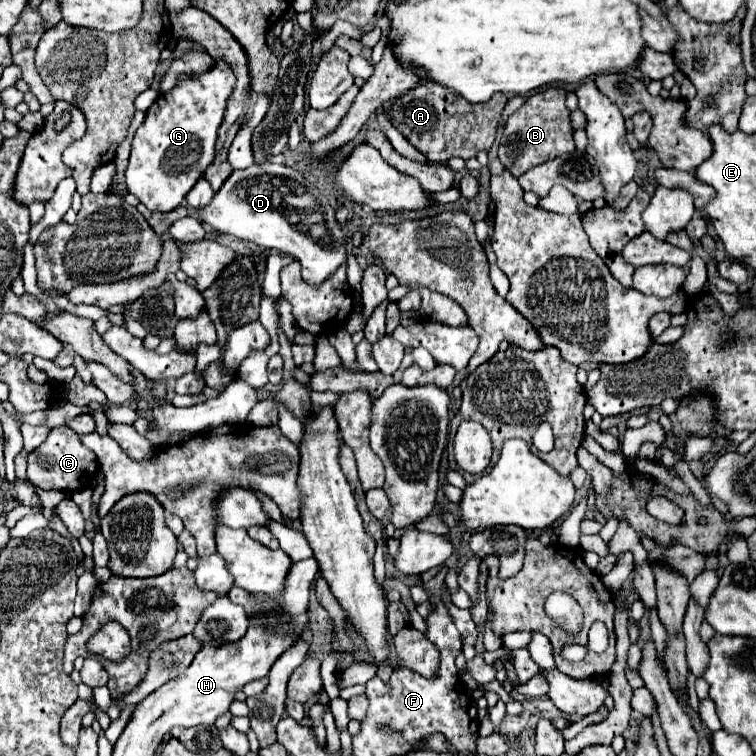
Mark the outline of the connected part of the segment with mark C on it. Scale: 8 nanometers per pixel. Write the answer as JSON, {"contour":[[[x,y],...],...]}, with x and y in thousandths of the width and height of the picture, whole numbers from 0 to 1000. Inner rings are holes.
{"contour":[[[91,565],[67,567],[65,578],[36,602],[36,631],[44,642],[54,647],[78,647],[83,652],[97,652],[102,647],[112,647],[126,636],[131,623],[131,610],[123,597],[107,589],[104,575]]]}

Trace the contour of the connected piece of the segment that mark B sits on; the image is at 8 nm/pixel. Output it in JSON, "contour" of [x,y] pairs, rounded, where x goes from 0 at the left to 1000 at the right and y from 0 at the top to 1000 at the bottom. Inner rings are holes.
{"contour":[[[726,115],[694,131],[692,142],[687,142],[668,165],[663,192],[660,192],[660,210],[679,229],[679,234],[692,231],[697,224],[716,218],[742,202],[761,200],[758,189],[758,168],[755,168],[755,147],[747,142],[750,120],[742,115]]]}

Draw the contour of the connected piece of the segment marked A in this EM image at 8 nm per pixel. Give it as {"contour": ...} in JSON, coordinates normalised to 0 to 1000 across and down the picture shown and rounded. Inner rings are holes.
{"contour":[[[557,110],[517,136],[512,152],[517,160],[528,160],[533,181],[554,197],[570,216],[589,216],[597,208],[623,210],[636,200],[647,200],[655,187],[655,173],[663,160],[663,149],[671,139],[671,126],[652,126],[647,136],[626,142],[607,126],[594,126],[589,115],[578,110]]]}

